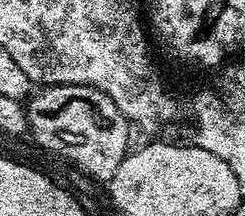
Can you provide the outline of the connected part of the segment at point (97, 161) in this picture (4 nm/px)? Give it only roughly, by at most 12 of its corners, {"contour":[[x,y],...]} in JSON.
{"contour":[[53,85],[28,130],[101,185],[131,124],[87,85]]}

